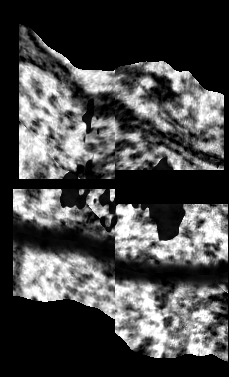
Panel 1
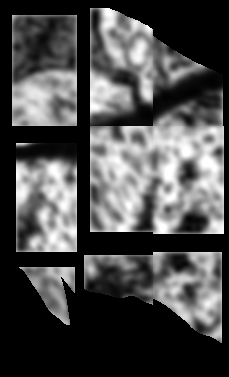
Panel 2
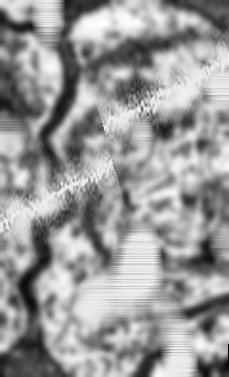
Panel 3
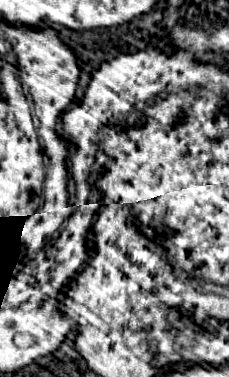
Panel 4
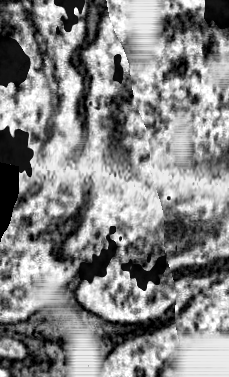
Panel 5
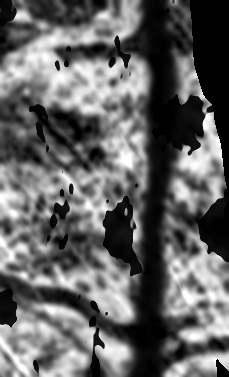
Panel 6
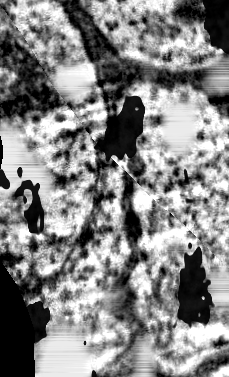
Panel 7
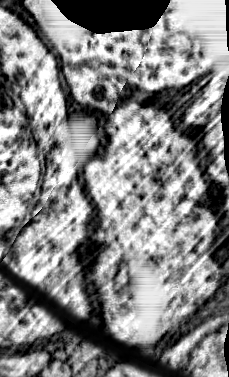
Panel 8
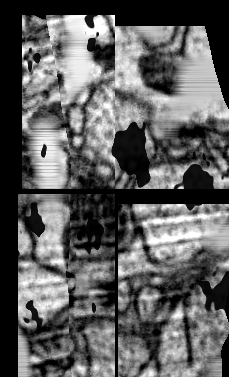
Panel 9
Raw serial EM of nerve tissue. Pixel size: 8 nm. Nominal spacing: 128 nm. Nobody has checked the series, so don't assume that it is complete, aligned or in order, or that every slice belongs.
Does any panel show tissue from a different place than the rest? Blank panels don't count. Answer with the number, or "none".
9

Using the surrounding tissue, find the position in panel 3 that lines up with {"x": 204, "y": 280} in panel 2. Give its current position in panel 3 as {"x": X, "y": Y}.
{"x": 189, "y": 52}

